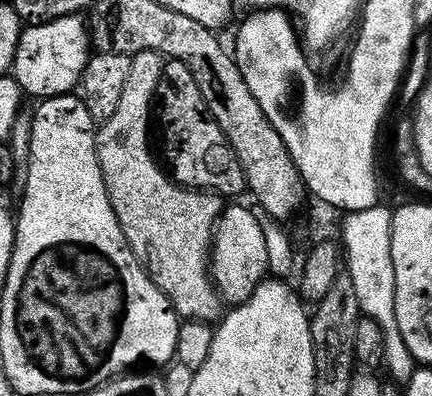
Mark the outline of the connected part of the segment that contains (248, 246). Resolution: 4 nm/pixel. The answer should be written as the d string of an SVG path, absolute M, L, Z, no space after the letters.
M224 206L215 224L215 238L211 240L209 270L219 298L227 305L246 303L257 285L268 278L268 250L265 245L263 223L247 207Z

